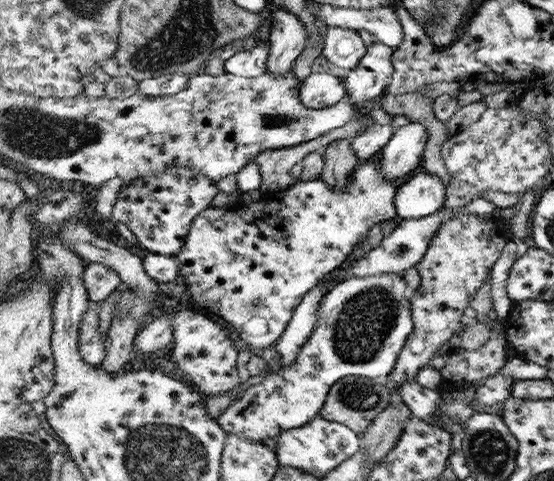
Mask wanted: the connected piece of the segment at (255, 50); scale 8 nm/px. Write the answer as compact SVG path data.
M249 42L247 49L240 49L226 61L228 73L245 78L255 78L267 72L268 42Z

